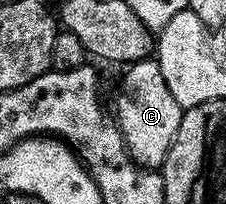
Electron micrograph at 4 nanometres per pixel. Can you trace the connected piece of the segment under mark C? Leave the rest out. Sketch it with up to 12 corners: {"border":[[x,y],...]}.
{"border":[[157,58],[129,64],[118,130],[133,161],[165,162],[184,110]]}

